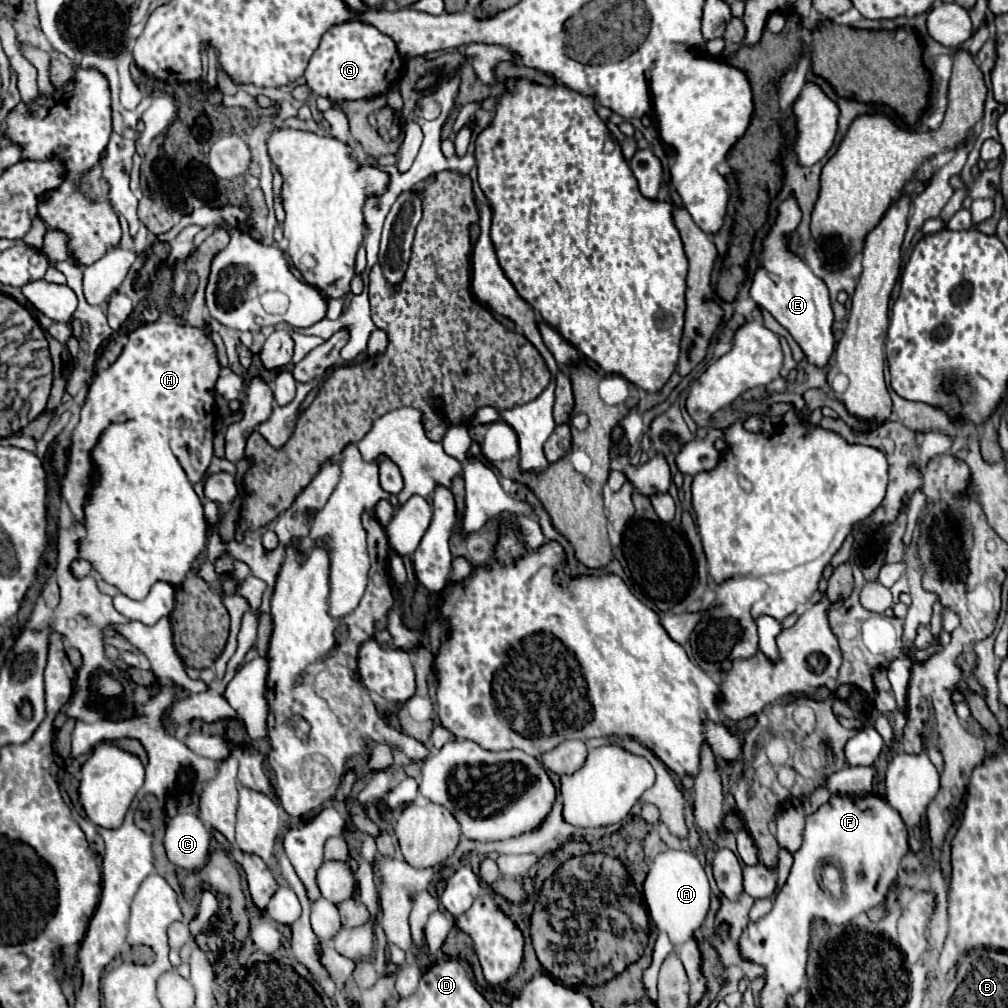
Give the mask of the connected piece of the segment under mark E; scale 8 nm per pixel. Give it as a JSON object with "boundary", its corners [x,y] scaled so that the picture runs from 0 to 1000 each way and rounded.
{"boundary":[[[788,194],[774,200],[768,222],[756,238],[756,264],[752,264],[748,270],[744,282],[744,294],[754,306],[762,308],[786,331],[786,335],[794,341],[804,361],[819,363],[827,349],[827,331],[825,331],[827,312],[823,306],[819,282],[806,272],[806,268],[792,252],[784,248],[784,232],[794,222],[794,216],[796,210]]]}

